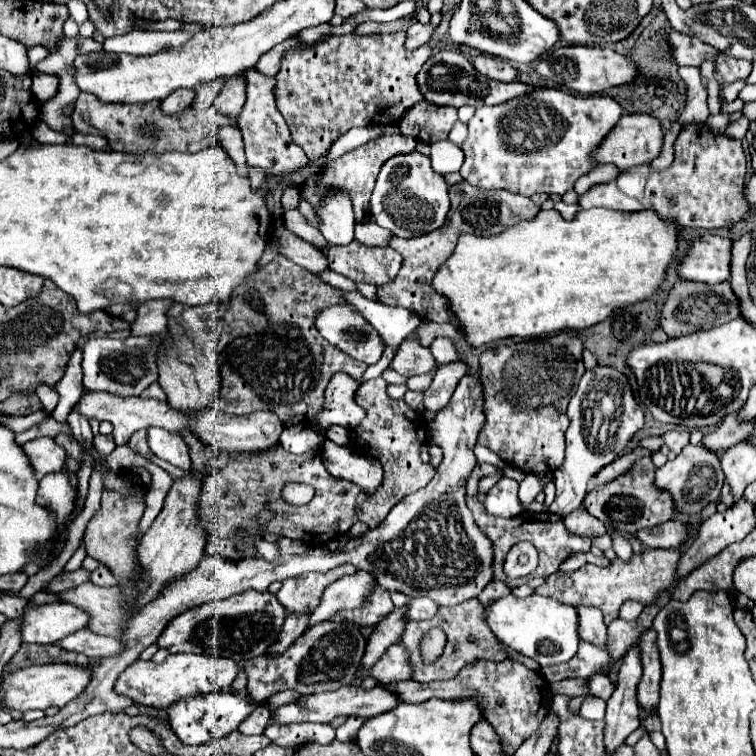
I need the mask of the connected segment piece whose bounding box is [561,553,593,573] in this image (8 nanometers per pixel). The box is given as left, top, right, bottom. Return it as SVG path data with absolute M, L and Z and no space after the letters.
M577 553L577 555L571 555L563 565L561 565L561 571L577 571L577 569L581 569L583 565L587 565L587 563L593 563L591 559L581 559L581 553Z

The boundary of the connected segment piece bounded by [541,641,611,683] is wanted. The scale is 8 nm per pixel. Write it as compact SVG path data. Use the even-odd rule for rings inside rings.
M581 641L581 647L577 651L577 655L561 665L549 665L543 667L541 673L547 677L549 683L557 683L561 679L569 679L569 677L583 677L587 679L589 675L595 673L605 673L609 669L611 657L607 655L607 651L593 647L591 643Z

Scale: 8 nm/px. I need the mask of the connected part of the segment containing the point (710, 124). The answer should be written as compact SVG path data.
M719 113L717 115L710 115L705 125L715 133L724 133L729 124L729 114Z

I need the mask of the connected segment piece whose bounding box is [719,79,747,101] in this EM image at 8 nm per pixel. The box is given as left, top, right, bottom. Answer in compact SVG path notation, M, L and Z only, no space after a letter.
M737 79L737 81L733 81L733 83L729 83L729 85L725 85L723 89L721 89L721 99L725 99L725 101L733 101L733 99L737 99L737 93L743 89L743 85L747 83L747 79Z

